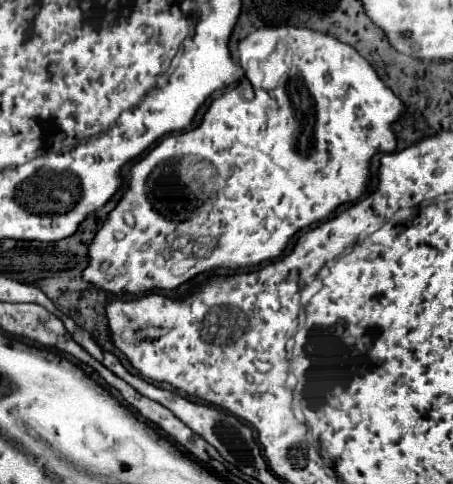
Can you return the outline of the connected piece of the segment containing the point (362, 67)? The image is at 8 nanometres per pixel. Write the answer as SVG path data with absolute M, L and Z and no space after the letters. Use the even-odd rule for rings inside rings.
M264 26L258 28L256 32L252 32L248 38L244 38L237 48L241 67L244 71L244 77L247 78L253 87L254 98L246 100L238 90L228 90L226 94L222 94L220 98L216 98L210 108L206 110L202 122L198 128L186 130L186 132L176 132L170 134L166 138L162 138L144 158L140 158L132 170L130 170L130 178L128 178L128 192L122 196L120 204L116 206L116 210L110 212L108 222L98 228L94 242L90 244L90 264L84 270L84 280L88 280L90 284L108 290L108 292L116 292L116 294L144 294L150 290L174 290L180 284L192 280L194 276L202 274L202 272L214 272L218 268L230 268L230 270L238 270L238 268L246 268L246 266L256 266L260 262L266 260L274 260L276 256L282 254L282 250L286 248L290 236L294 236L300 228L306 228L314 222L326 220L330 216L330 212L334 212L340 204L356 200L368 184L368 166L370 166L370 158L376 152L390 152L396 146L396 138L392 132L392 122L398 120L400 112L402 112L402 102L392 94L390 88L384 86L384 82L376 76L374 68L348 44L338 42L336 38L328 36L328 34L314 34L314 30L308 28L292 28L290 26L278 26L277 28ZM278 43L284 43L292 52L288 52L288 65L286 66L283 58L283 45L276 46ZM358 144L366 144L366 152L358 152ZM126 214L134 216L134 224L126 224L124 216Z

